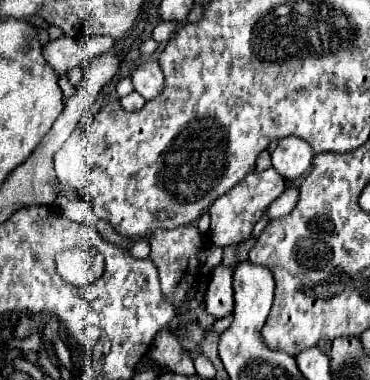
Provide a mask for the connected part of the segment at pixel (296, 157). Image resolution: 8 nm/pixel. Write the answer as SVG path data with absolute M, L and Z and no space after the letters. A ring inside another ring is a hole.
M288 136L282 138L274 148L272 166L286 180L296 180L298 176L304 176L308 172L308 168L312 166L312 156L312 148L304 140Z

